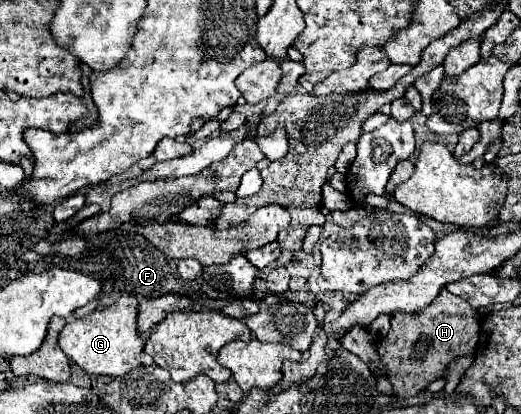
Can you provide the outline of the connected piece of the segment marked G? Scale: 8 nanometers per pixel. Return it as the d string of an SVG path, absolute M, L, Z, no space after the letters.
M121 297L111 307L95 309L87 317L69 321L59 333L59 345L63 353L69 359L73 359L83 371L91 375L123 377L139 365L137 355L143 351L143 341L137 335L135 317L137 317L137 301Z

